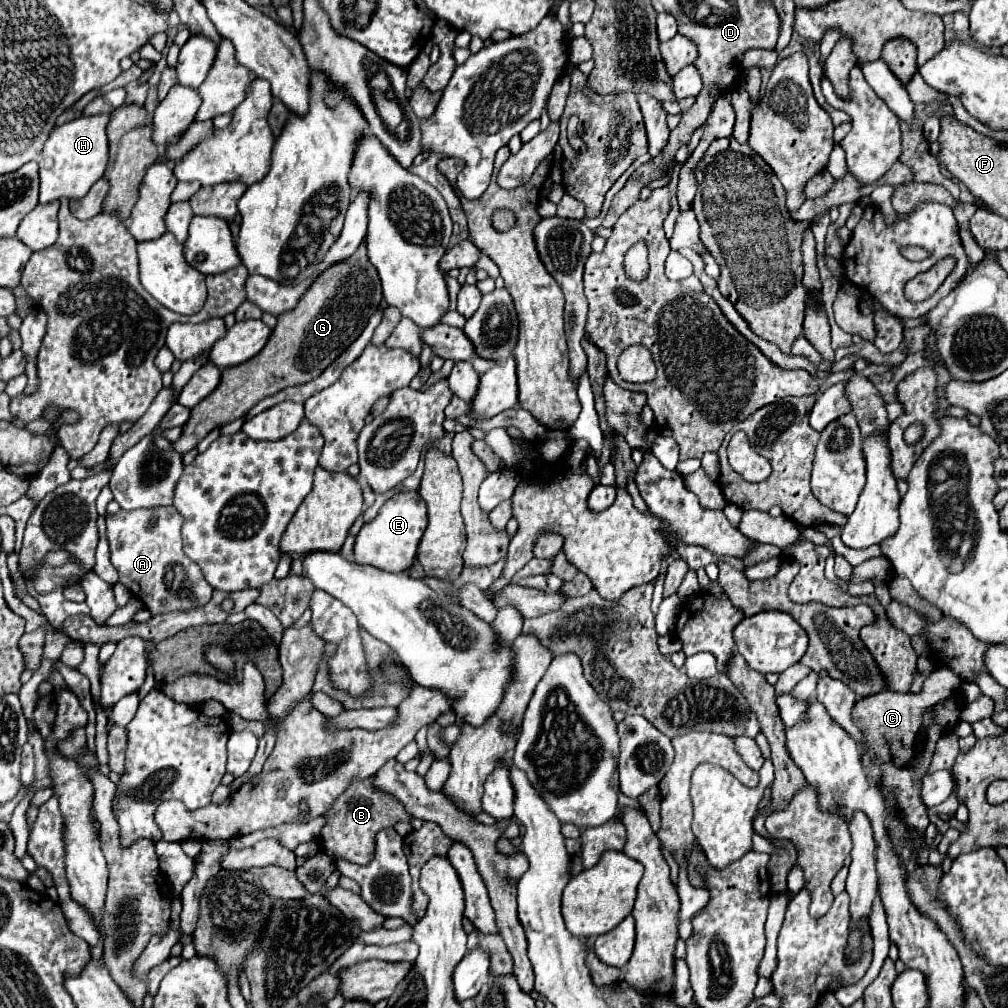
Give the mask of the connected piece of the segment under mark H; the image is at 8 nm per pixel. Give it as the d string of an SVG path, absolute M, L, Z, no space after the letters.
M109 115L77 117L65 125L59 125L51 131L43 153L37 157L41 173L41 195L39 203L49 203L61 197L83 197L91 185L103 177L103 171L109 161L109 141L107 141L107 123Z

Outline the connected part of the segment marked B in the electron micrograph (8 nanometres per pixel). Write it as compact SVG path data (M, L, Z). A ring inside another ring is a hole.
M373 779L351 783L349 791L345 791L345 795L341 795L337 803L333 803L333 809L325 813L327 823L321 829L325 853L351 859L357 865L365 865L369 863L369 859L373 859L373 839L381 827L391 827L391 823L395 821L411 821L409 815L401 811L399 803L393 803L393 799L385 799L385 795L377 795L377 791L369 787L371 781Z

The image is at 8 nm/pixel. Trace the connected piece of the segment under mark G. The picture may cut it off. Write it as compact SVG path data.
M363 243L349 259L345 259L345 263L325 271L307 289L295 309L277 317L277 327L261 353L249 359L249 363L223 369L221 383L211 395L193 407L189 421L183 425L181 437L173 443L173 449L179 455L185 455L187 451L195 449L207 433L243 417L261 399L285 387L313 381L361 335L381 299L381 281L377 279L377 271L373 271L365 259Z

